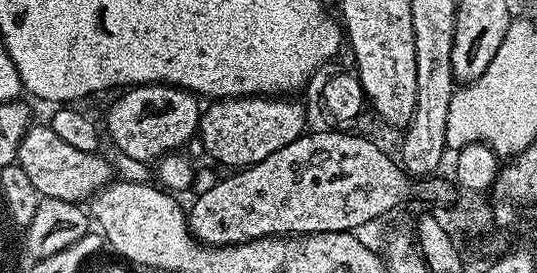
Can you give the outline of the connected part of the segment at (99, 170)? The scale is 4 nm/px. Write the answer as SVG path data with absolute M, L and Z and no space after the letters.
M34 124L26 131L24 140L20 140L16 164L24 168L28 180L36 184L42 198L82 204L112 181L110 166L100 155L98 152L79 152L77 148L70 147L66 141L60 140L60 136L56 136L56 132L52 132L49 125Z

